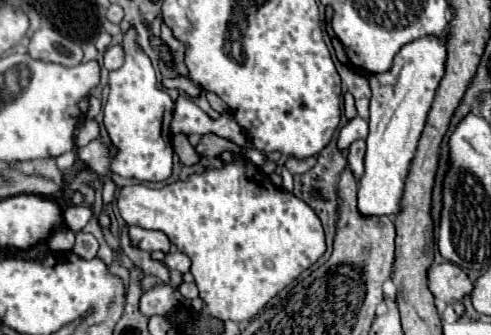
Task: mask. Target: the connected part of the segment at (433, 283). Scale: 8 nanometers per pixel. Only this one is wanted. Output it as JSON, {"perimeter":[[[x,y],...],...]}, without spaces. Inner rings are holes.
{"perimeter":[[[453,262],[433,264],[429,270],[429,290],[435,298],[455,304],[461,302],[473,290],[473,282],[469,276]]]}

